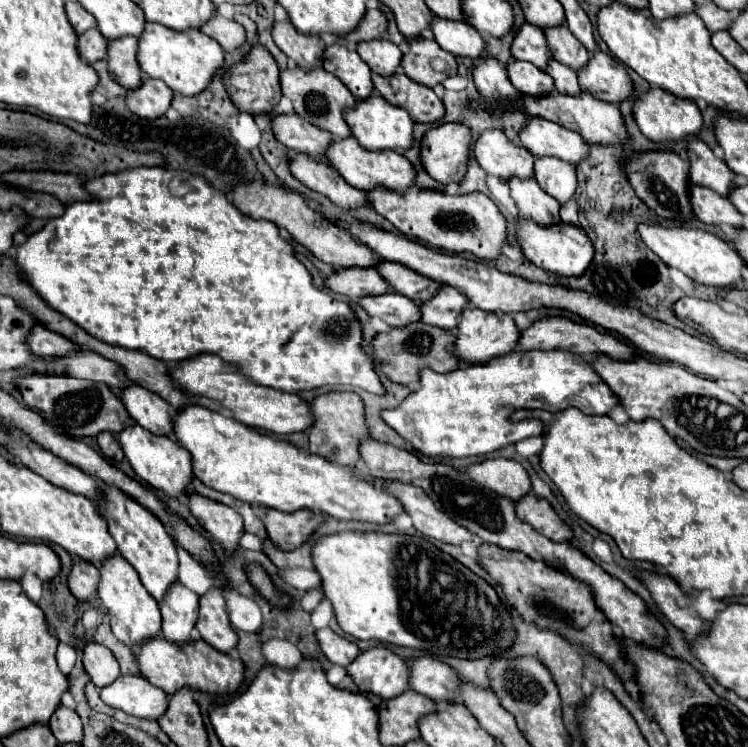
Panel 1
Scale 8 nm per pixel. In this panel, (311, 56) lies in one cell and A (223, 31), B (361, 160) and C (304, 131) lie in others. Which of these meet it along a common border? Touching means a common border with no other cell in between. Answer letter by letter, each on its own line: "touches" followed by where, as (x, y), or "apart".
A: apart
B: apart
C: apart

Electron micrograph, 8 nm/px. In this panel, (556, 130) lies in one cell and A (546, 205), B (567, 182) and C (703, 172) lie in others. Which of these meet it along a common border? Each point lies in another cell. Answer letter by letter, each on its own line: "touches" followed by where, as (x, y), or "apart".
A: apart
B: touches (558, 158)
C: apart

